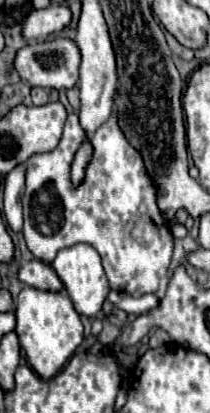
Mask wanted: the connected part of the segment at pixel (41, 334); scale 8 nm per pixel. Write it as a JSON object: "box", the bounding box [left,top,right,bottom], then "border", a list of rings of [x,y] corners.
{"box":[17,286,83,378],"border":[[[25,286],[17,298],[17,336],[29,364],[41,378],[53,378],[83,340],[83,324],[65,290],[45,292]]]}

